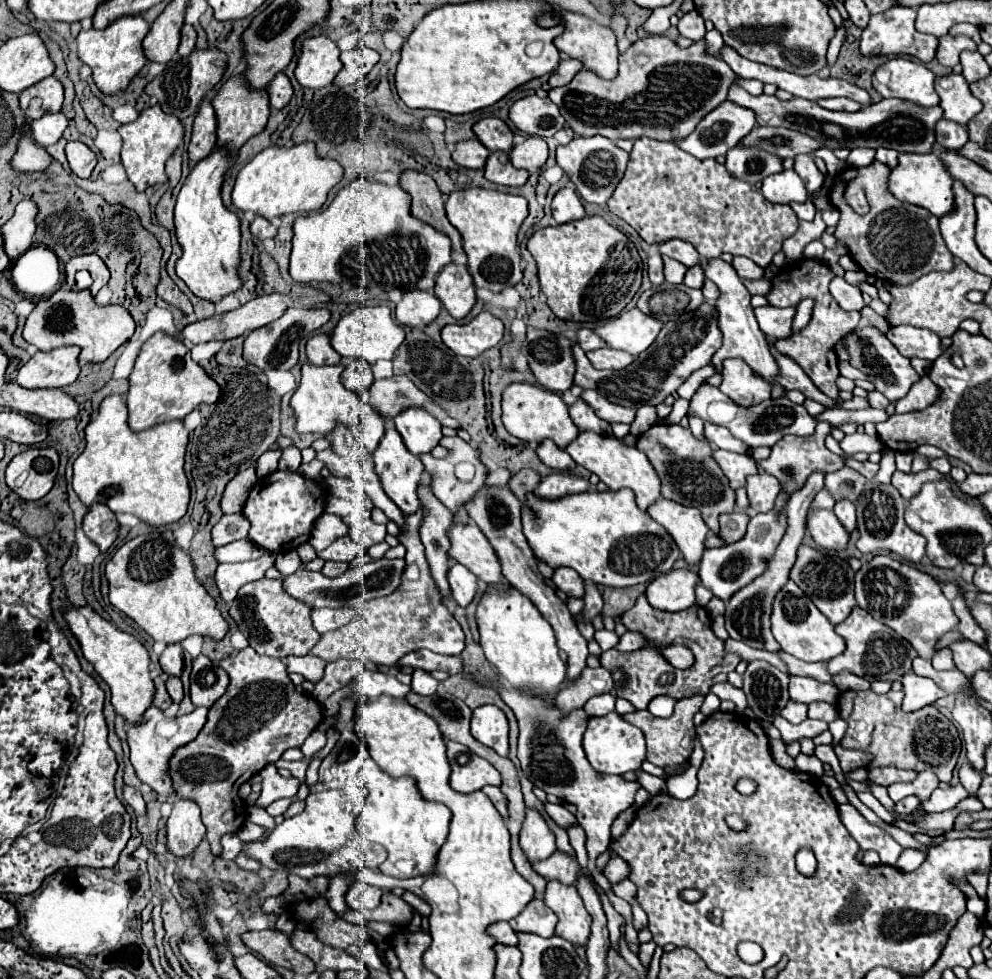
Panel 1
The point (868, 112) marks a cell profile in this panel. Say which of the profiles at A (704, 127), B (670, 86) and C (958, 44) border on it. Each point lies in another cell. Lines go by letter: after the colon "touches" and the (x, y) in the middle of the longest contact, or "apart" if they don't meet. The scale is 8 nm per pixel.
A: touches (744, 108)
B: touches (728, 89)
C: apart

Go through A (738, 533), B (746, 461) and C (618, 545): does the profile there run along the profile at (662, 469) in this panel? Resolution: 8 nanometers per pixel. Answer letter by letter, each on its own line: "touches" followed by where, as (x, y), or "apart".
A: touches (720, 515)
B: touches (722, 470)
C: apart

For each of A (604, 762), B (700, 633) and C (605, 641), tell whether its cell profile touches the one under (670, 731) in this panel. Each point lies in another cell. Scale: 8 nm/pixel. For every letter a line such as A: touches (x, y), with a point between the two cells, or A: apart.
A: touches (641, 731)
B: touches (690, 696)
C: apart

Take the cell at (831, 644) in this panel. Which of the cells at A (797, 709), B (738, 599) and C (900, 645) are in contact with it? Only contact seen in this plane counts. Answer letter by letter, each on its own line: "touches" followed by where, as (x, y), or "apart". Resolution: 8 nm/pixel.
A: apart
B: touches (770, 617)
C: touches (844, 642)

